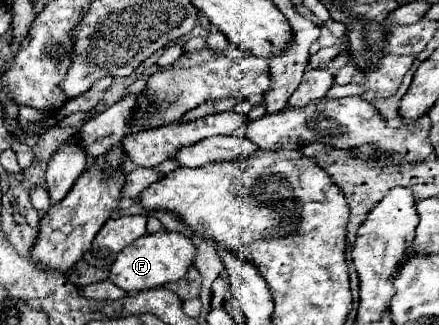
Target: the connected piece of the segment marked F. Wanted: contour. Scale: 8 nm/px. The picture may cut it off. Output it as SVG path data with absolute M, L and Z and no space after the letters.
M160 230L156 234L142 236L140 240L122 250L110 268L110 280L126 292L158 288L168 282L180 280L194 264L194 258L196 258L196 248L190 242L190 238L186 238L180 232Z

